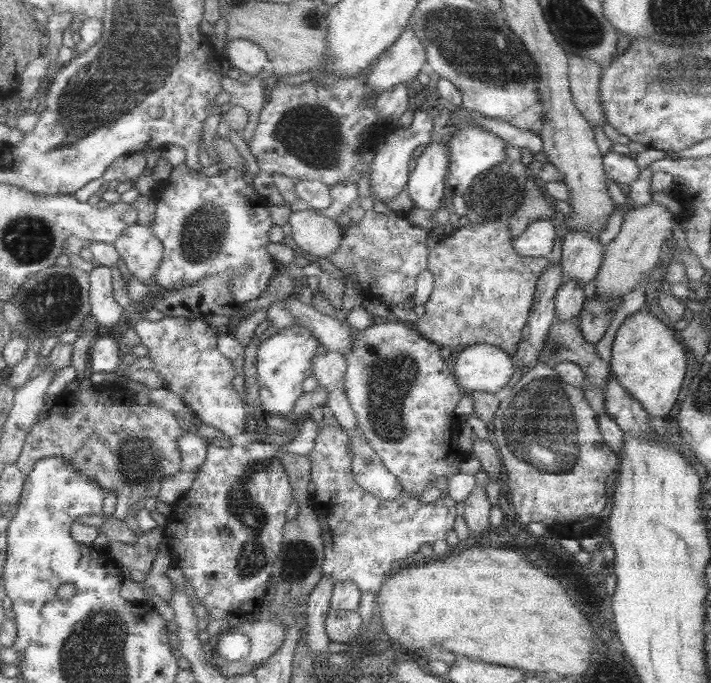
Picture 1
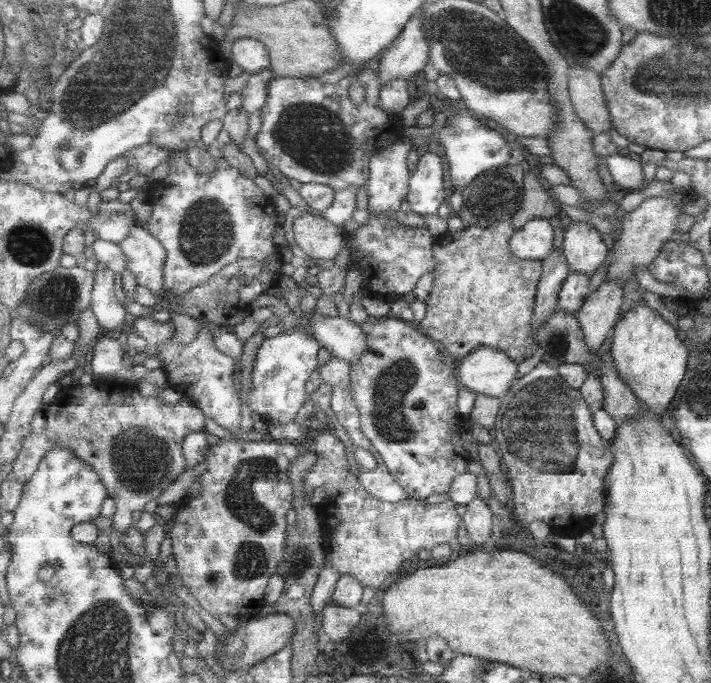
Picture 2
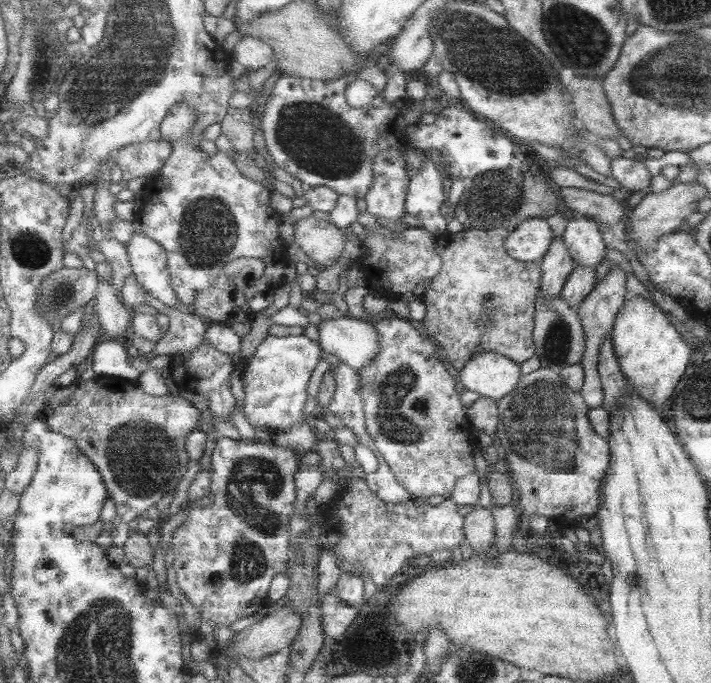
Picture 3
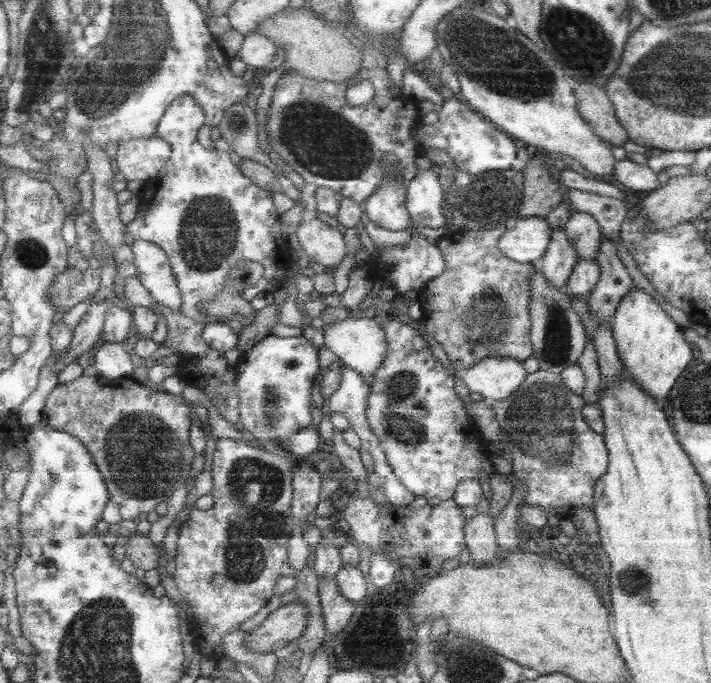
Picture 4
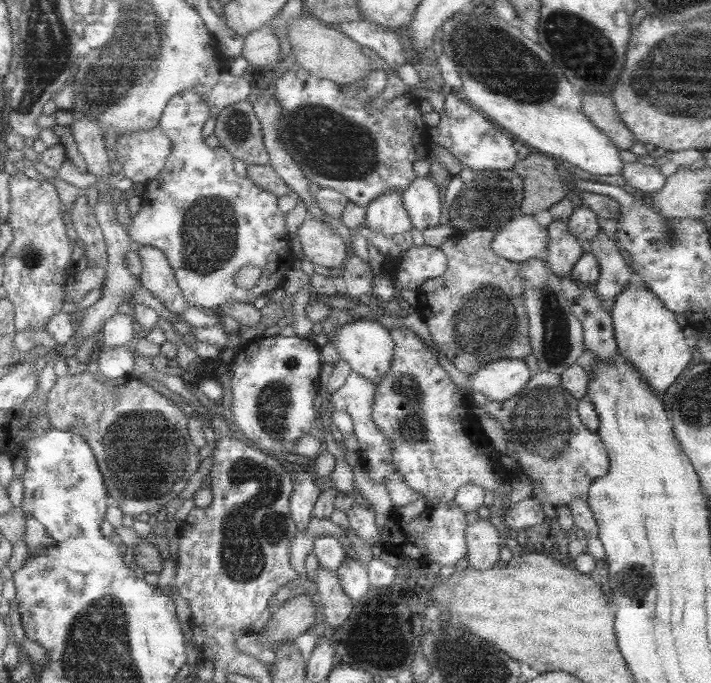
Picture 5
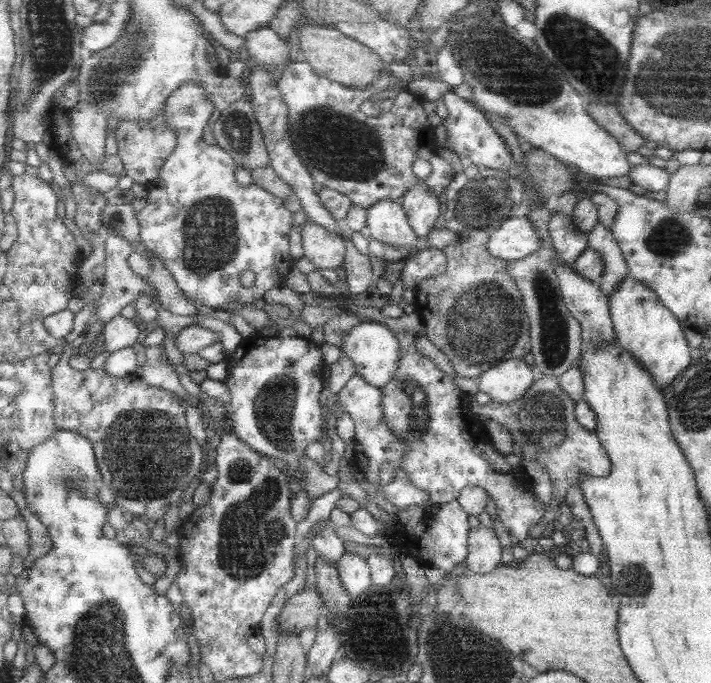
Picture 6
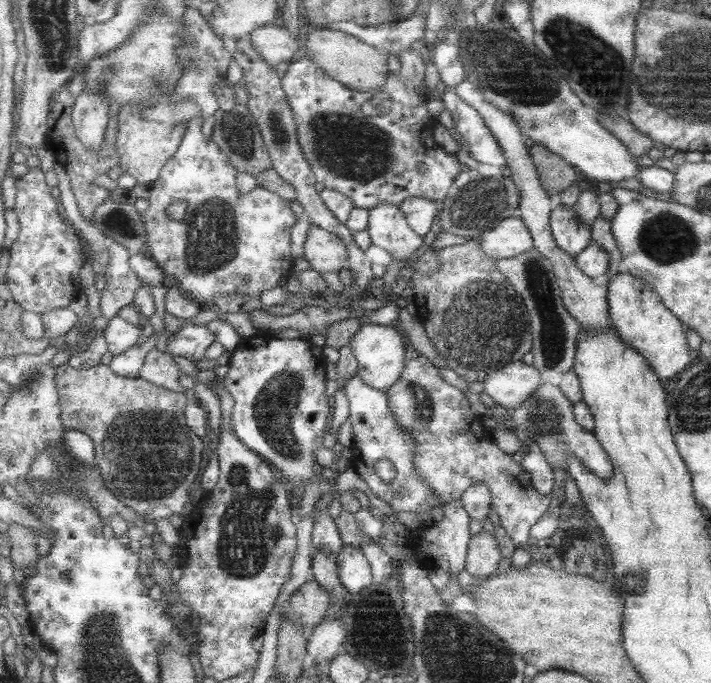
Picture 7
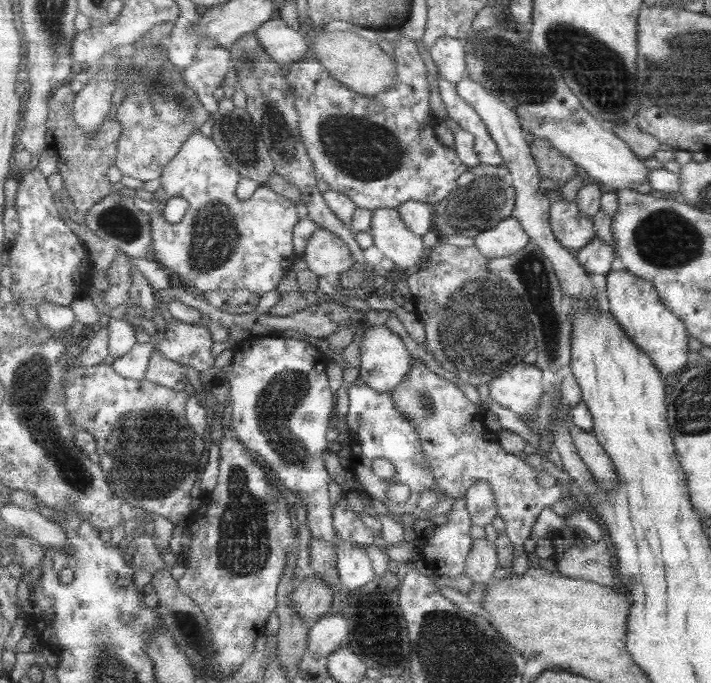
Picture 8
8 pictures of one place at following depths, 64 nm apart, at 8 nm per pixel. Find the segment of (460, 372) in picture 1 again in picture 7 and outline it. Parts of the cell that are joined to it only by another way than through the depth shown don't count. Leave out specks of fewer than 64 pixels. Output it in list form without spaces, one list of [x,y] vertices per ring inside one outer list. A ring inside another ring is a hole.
[[[513,361],[493,369],[483,380],[483,394],[505,410],[516,409],[533,396],[540,374],[533,365]]]

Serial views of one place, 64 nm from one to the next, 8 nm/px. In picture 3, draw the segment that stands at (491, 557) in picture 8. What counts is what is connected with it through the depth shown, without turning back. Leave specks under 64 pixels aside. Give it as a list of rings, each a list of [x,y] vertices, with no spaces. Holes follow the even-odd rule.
[[[472,506],[471,511],[464,516],[464,533],[469,542],[473,556],[485,556],[489,551],[494,538],[494,526],[490,510]]]

